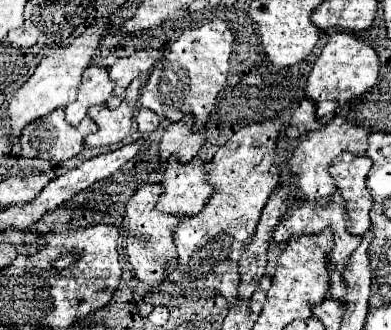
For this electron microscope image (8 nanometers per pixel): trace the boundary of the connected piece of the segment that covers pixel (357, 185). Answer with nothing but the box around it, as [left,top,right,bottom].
[329,154,373,236]

